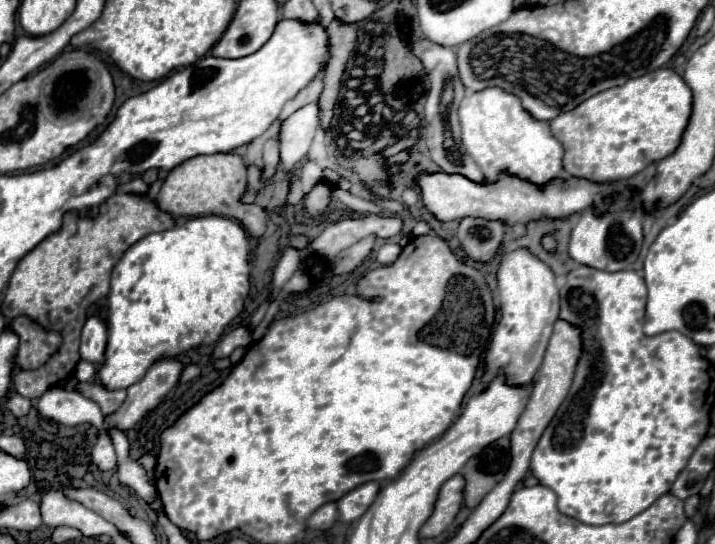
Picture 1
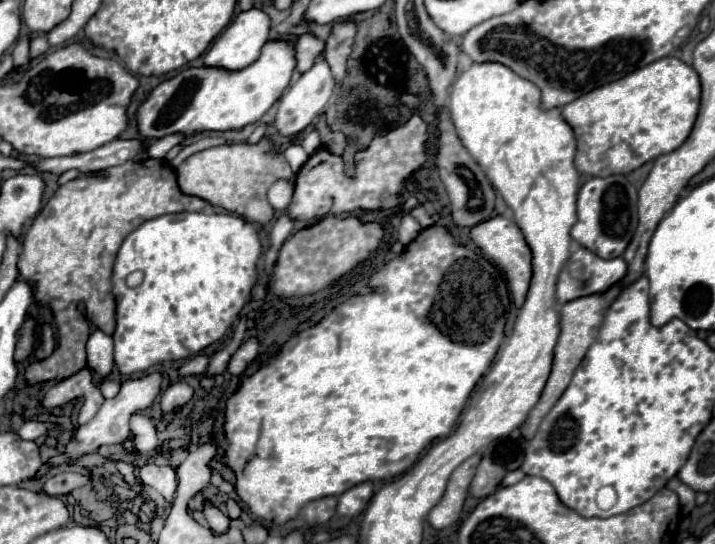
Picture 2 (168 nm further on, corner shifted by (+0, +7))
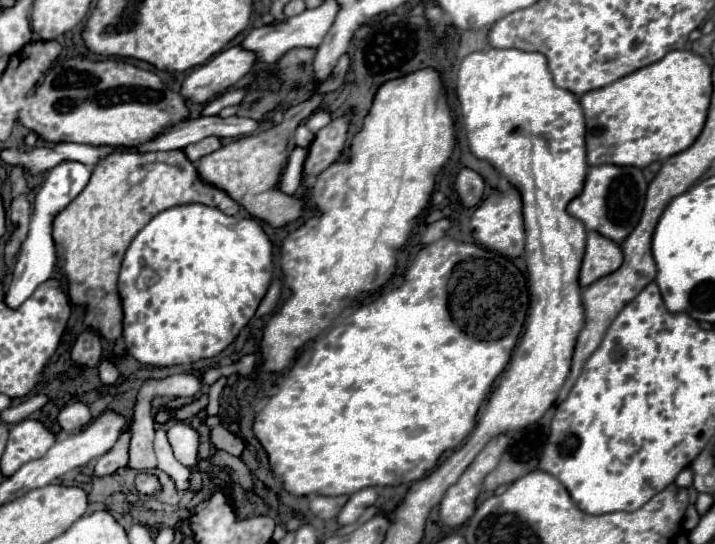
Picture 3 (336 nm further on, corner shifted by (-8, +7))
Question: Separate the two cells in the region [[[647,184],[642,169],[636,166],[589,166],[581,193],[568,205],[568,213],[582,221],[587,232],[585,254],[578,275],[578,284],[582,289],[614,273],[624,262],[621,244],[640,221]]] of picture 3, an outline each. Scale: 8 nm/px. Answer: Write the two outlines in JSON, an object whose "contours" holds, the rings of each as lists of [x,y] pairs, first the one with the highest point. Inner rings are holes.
{"contours":[[[[589,166],[581,193],[569,202],[568,213],[584,223],[586,232],[595,231],[622,244],[640,221],[647,184],[642,169],[636,166]]],[[[595,231],[587,232],[585,254],[578,275],[578,284],[586,288],[598,279],[614,273],[624,262],[621,244],[603,237]]]]}

